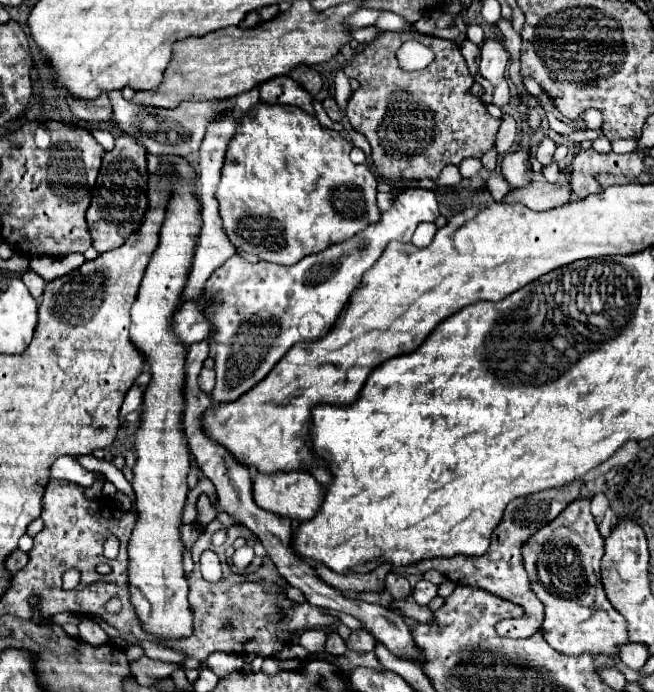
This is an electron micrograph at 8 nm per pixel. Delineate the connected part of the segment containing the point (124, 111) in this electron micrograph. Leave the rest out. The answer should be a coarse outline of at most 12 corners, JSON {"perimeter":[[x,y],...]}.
{"perimeter":[[230,101],[156,109],[110,103],[118,129],[148,153],[198,153],[214,113]]}

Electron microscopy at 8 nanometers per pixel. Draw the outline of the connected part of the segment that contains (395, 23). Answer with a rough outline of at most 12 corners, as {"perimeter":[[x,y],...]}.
{"perimeter":[[384,13],[376,23],[380,31],[406,31],[400,15]]}

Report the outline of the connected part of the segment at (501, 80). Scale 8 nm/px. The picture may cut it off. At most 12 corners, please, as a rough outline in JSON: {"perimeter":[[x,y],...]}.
{"perimeter":[[496,37],[482,43],[480,75],[494,85],[492,105],[512,99],[508,51]]}

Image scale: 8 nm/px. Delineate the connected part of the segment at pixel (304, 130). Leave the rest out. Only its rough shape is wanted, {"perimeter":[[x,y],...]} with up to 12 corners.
{"perimeter":[[298,107],[242,115],[224,229],[292,265],[380,221],[352,141]]}

